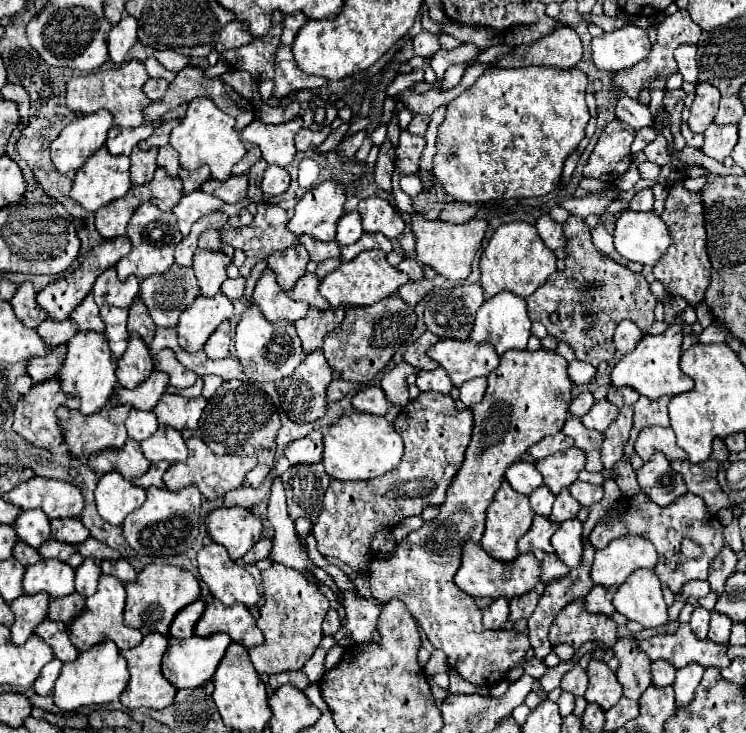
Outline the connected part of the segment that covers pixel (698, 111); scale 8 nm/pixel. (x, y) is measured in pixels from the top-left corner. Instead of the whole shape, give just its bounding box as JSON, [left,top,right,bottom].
[689,82,719,132]

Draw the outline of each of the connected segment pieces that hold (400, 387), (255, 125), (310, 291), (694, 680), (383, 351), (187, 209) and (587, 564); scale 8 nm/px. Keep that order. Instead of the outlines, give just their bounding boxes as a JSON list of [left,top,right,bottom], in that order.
[[381,361,418,422],[241,116,303,168],[291,272,329,310],[673,662,705,706],[323,294,417,382],[173,190,254,236],[529,540,595,660]]

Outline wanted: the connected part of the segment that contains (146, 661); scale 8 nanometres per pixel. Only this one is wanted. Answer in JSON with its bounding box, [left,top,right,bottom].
[121,632,177,710]

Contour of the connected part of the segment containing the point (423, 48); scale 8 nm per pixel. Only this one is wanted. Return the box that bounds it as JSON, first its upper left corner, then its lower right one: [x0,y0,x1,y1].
[413,32,439,56]

